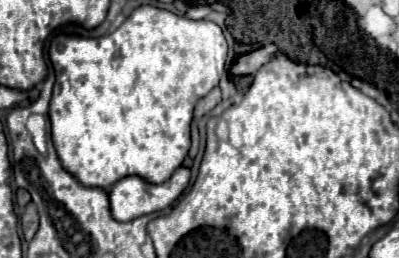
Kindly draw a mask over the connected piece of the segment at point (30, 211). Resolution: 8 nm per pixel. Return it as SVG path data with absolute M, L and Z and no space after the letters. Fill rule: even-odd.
M32 201L26 205L26 211L20 217L20 223L22 223L24 239L30 241L36 235L36 231L38 231L38 211L36 211L36 205Z

